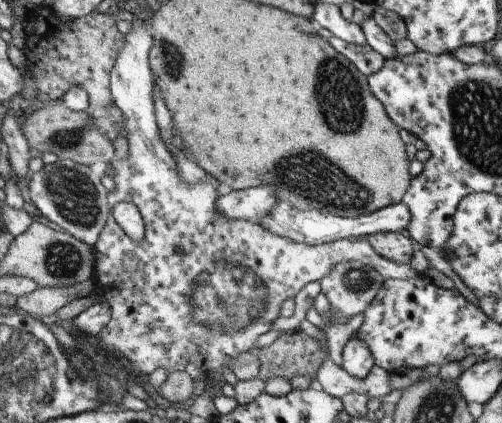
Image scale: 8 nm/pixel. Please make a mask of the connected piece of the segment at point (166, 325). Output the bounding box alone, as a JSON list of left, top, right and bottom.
[93,20,423,400]

